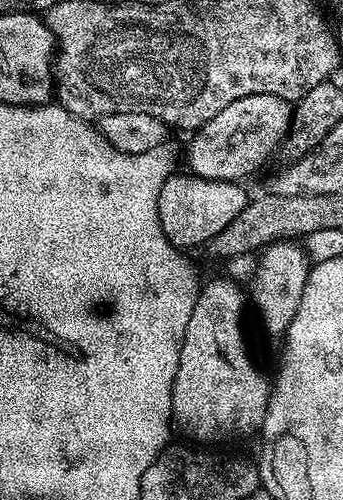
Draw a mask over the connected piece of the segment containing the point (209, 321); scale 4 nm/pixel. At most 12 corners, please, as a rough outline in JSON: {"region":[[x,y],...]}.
{"region":[[233,277],[198,292],[172,422],[198,444],[257,435],[271,383]]}

